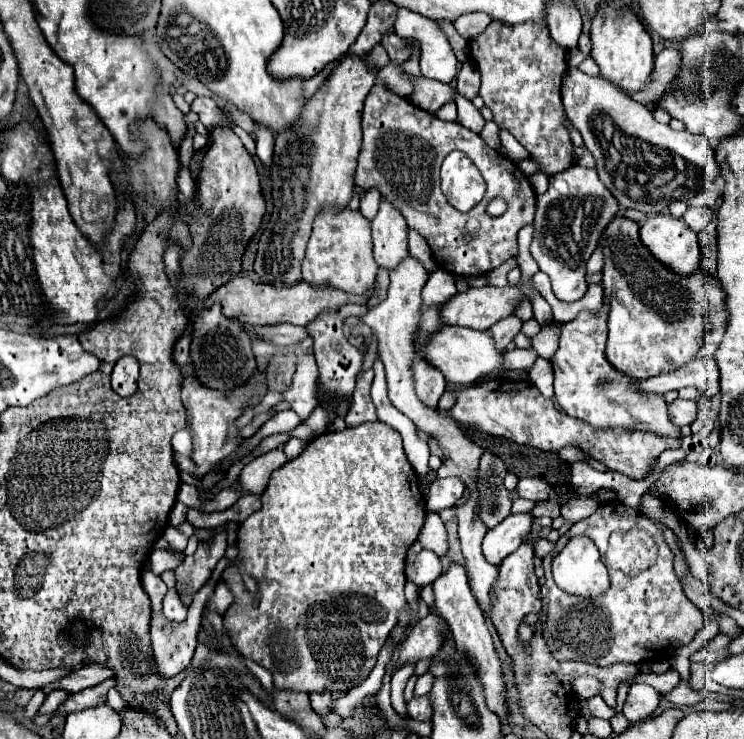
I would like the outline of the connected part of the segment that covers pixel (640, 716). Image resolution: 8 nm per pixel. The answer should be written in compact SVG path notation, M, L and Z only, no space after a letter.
M633 684L621 712L629 722L639 722L651 716L657 706L659 706L659 692L655 688L647 684Z

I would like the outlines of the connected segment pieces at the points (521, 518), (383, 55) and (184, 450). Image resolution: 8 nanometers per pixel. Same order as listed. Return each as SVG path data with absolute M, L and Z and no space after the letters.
M511 514L507 520L491 528L483 540L483 556L489 564L499 566L503 558L515 552L525 534L531 532L533 516L531 514Z
M377 44L377 46L365 56L365 60L367 60L371 66L377 66L377 68L383 68L383 66L389 64L389 56L387 56L387 52L381 48L381 44Z
M187 430L175 432L171 444L173 444L173 450L175 450L177 454L183 454L183 456L189 456L189 454L191 454L191 436L189 436Z

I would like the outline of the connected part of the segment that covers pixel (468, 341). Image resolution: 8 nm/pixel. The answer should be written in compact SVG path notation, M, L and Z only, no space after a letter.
M439 326L435 332L427 334L425 340L419 344L419 356L435 366L449 384L471 384L479 376L485 376L489 372L499 372L499 376L505 376L505 368L501 364L503 352L497 352L493 338L487 332L461 328L461 326Z

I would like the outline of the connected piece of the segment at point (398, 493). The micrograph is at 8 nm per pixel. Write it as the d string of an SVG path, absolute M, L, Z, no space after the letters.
M367 422L367 424L355 426L355 428L345 428L341 432L325 432L321 436L313 438L301 456L297 456L295 460L287 462L283 468L273 472L269 488L261 496L261 502L263 502L263 508L257 510L255 514L251 514L241 524L239 540L237 540L239 556L245 564L245 570L259 582L259 604L253 604L255 598L245 590L245 584L243 584L243 578L241 578L237 566L229 566L223 572L223 580L229 584L231 592L235 594L235 602L225 614L225 630L231 634L235 648L245 658L257 662L259 666L263 666L265 670L269 670L273 674L275 688L307 692L307 694L323 692L323 690L347 692L349 688L357 686L359 682L363 682L369 676L369 672L373 670L373 666L377 662L381 646L385 644L387 636L391 634L391 630L397 624L397 612L405 604L405 594L403 594L405 556L407 556L407 550L411 548L411 544L417 540L417 536L423 528L423 522L425 522L425 514L427 514L417 474L403 452L401 434L383 422Z

